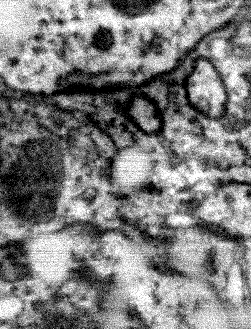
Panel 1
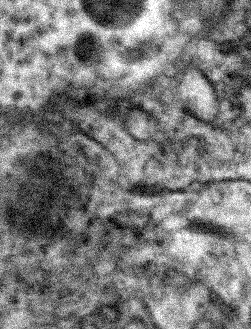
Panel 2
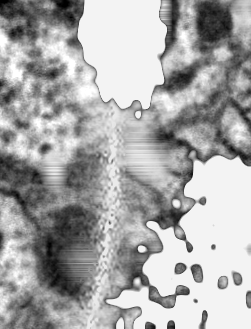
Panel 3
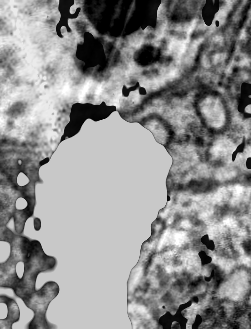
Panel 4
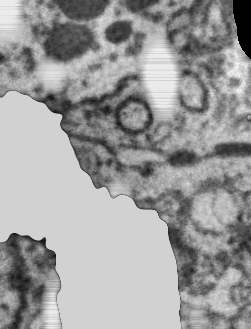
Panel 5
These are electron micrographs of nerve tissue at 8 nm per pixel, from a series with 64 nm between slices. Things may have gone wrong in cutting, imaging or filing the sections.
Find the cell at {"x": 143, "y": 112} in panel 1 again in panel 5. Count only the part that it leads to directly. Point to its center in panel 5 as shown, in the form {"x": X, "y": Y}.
{"x": 135, "y": 116}

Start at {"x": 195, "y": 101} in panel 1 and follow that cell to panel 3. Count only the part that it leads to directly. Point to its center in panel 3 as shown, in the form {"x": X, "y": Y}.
{"x": 237, "y": 132}

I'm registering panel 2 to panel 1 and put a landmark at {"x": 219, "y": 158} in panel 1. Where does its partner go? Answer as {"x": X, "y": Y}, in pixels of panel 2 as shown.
{"x": 209, "y": 156}

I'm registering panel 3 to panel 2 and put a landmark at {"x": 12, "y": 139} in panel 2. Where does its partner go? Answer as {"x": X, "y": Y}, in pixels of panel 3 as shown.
{"x": 41, "y": 193}

